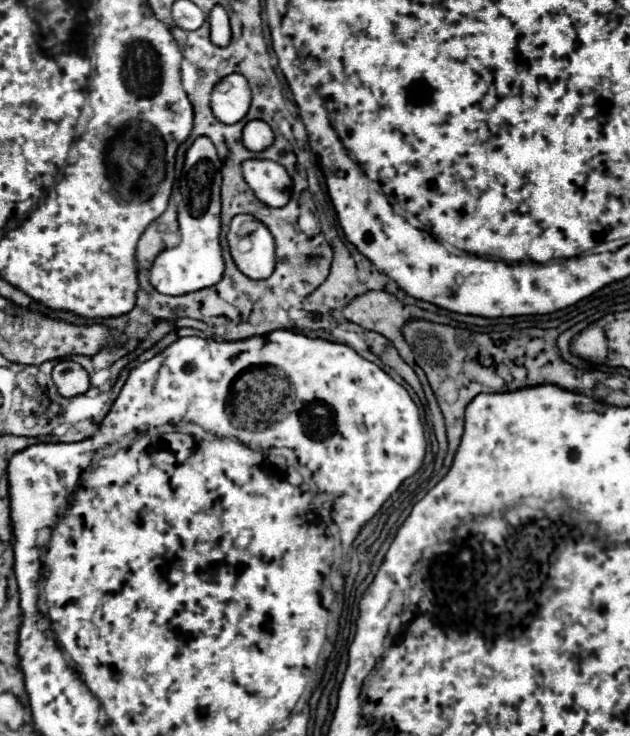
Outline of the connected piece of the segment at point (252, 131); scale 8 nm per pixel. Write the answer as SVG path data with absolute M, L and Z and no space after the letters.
M250 120L246 126L244 126L244 132L242 132L242 142L248 150L252 152L262 152L266 150L272 142L274 142L274 134L272 134L272 128L262 122L262 120Z

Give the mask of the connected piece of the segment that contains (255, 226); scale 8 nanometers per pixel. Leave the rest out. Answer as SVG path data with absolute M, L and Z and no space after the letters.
M250 214L234 216L226 238L230 254L242 274L262 280L274 272L274 238L260 220Z

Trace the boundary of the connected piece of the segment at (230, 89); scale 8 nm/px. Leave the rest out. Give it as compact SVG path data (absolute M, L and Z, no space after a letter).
M230 74L222 78L212 90L212 114L224 124L240 122L250 108L250 86L242 74Z

